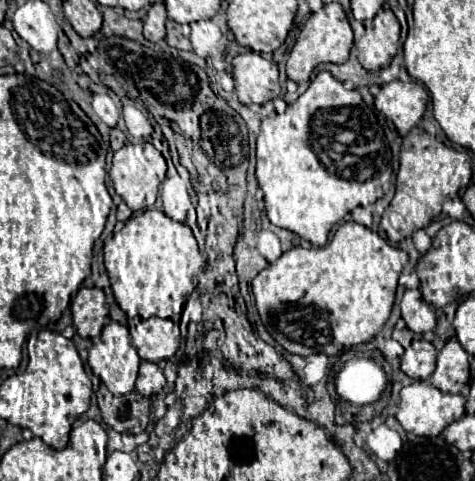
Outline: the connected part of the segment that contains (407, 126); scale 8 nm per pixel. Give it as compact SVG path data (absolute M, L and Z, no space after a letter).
M393 80L381 86L381 92L374 98L374 108L393 122L401 136L417 126L427 108L429 94L421 82Z

